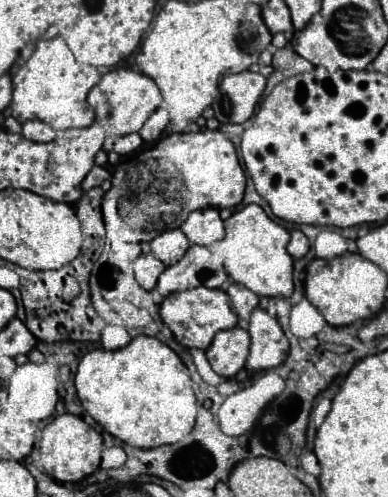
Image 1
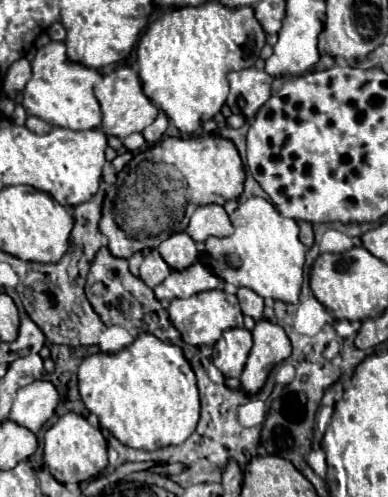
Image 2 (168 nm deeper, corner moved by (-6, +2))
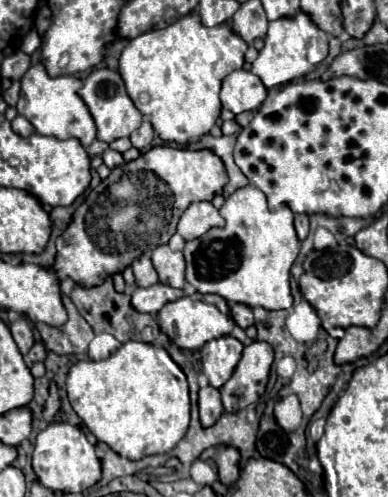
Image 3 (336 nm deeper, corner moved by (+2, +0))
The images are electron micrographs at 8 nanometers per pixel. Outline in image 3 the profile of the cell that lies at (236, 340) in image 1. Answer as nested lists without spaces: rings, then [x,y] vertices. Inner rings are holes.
[[[222,335],[218,339],[212,339],[202,347],[202,351],[200,351],[202,353],[202,371],[210,379],[212,387],[220,389],[230,379],[240,355],[242,355],[242,349],[244,349],[244,345],[232,335]]]

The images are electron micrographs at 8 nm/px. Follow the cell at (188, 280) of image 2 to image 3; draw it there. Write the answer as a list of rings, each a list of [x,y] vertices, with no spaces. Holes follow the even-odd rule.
[[[156,283],[146,289],[138,287],[132,293],[132,305],[140,313],[158,313],[166,305],[166,301],[176,301],[182,295],[184,295],[182,289],[176,289],[176,287],[170,287],[164,283]]]

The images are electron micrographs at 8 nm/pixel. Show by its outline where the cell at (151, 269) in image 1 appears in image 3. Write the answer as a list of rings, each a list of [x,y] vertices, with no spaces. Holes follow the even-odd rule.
[[[148,255],[138,257],[132,263],[132,269],[134,269],[134,277],[136,277],[138,287],[150,287],[150,285],[158,283],[158,273],[156,273],[156,269],[154,269],[154,265],[152,265]]]

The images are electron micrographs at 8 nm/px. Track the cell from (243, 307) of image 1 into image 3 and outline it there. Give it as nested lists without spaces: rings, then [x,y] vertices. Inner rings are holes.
[[[230,303],[230,313],[232,313],[232,319],[236,321],[236,325],[240,325],[242,329],[246,329],[254,323],[252,309],[244,303]]]

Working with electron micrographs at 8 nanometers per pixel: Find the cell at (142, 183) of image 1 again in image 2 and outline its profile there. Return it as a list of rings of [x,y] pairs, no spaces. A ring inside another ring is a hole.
[[[204,135],[190,139],[166,137],[134,155],[118,173],[116,199],[106,199],[100,217],[100,233],[108,239],[114,257],[128,259],[144,247],[156,247],[172,233],[182,233],[192,211],[206,203],[224,205],[244,191],[244,167],[232,141]]]

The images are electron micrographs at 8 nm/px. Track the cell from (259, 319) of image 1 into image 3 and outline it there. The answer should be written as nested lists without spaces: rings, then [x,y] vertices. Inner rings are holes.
[[[252,341],[244,347],[234,375],[220,387],[224,411],[240,411],[258,401],[268,383],[274,351],[266,341]]]

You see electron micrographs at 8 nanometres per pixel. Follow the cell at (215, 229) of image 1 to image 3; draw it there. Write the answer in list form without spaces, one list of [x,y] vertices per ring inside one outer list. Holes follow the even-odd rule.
[[[200,201],[200,203],[192,203],[184,211],[178,223],[178,233],[184,237],[184,241],[192,241],[202,237],[212,227],[224,227],[224,219],[220,217],[218,209],[212,203]]]

